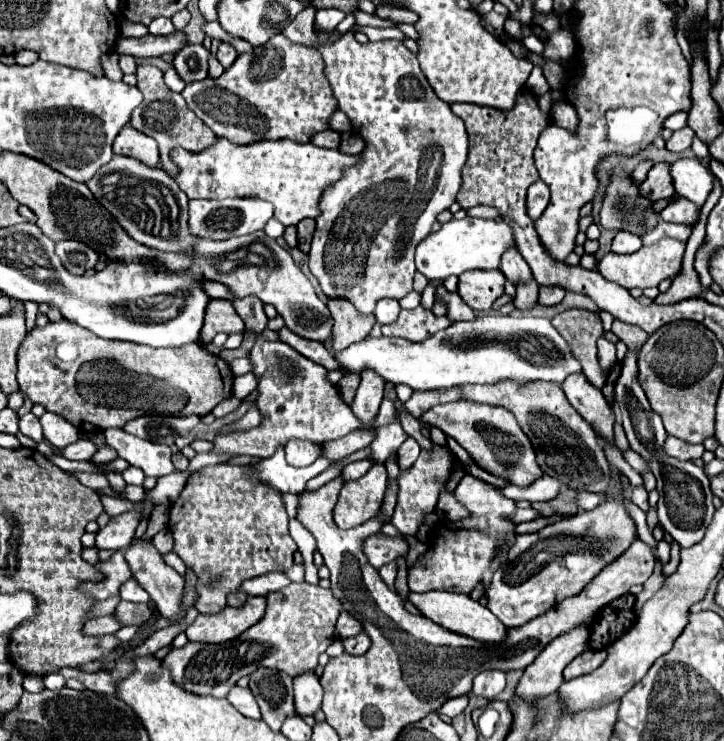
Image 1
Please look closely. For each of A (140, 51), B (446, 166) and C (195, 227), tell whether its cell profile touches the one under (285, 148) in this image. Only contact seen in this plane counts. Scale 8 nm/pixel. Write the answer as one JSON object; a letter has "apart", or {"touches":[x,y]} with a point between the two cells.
{"A":"apart","B":{"touches":[332,183]},"C":{"touches":[237,197]}}

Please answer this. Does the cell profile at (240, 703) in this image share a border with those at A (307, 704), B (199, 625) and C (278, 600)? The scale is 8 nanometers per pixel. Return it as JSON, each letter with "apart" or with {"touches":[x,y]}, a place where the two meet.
{"A":"apart","B":"apart","C":{"touches":[229,689]}}

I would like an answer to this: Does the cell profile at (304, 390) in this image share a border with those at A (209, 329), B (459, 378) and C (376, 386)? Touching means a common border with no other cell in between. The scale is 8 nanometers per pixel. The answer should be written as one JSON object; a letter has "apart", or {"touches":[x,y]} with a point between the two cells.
{"A":{"touches":[238,315]},"B":{"touches":[330,380]},"C":{"touches":[354,415]}}

